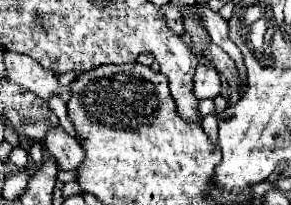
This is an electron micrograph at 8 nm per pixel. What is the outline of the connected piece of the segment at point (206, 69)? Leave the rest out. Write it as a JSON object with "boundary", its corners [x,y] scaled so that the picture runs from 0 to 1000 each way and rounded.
{"boundary":[[[677,317],[663,395],[670,395],[670,444],[663,454],[670,454],[677,483],[711,483],[711,473],[732,483],[766,444],[759,366],[725,317]]]}

